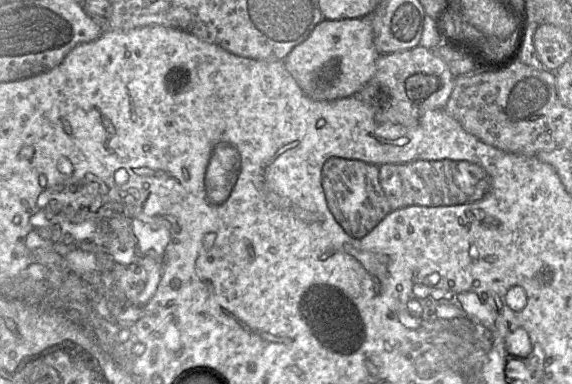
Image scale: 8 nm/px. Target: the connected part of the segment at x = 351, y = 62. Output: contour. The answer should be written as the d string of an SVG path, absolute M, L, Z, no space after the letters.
M369 17L324 19L305 41L293 48L284 59L284 64L309 98L332 101L356 95L375 74L379 55Z

